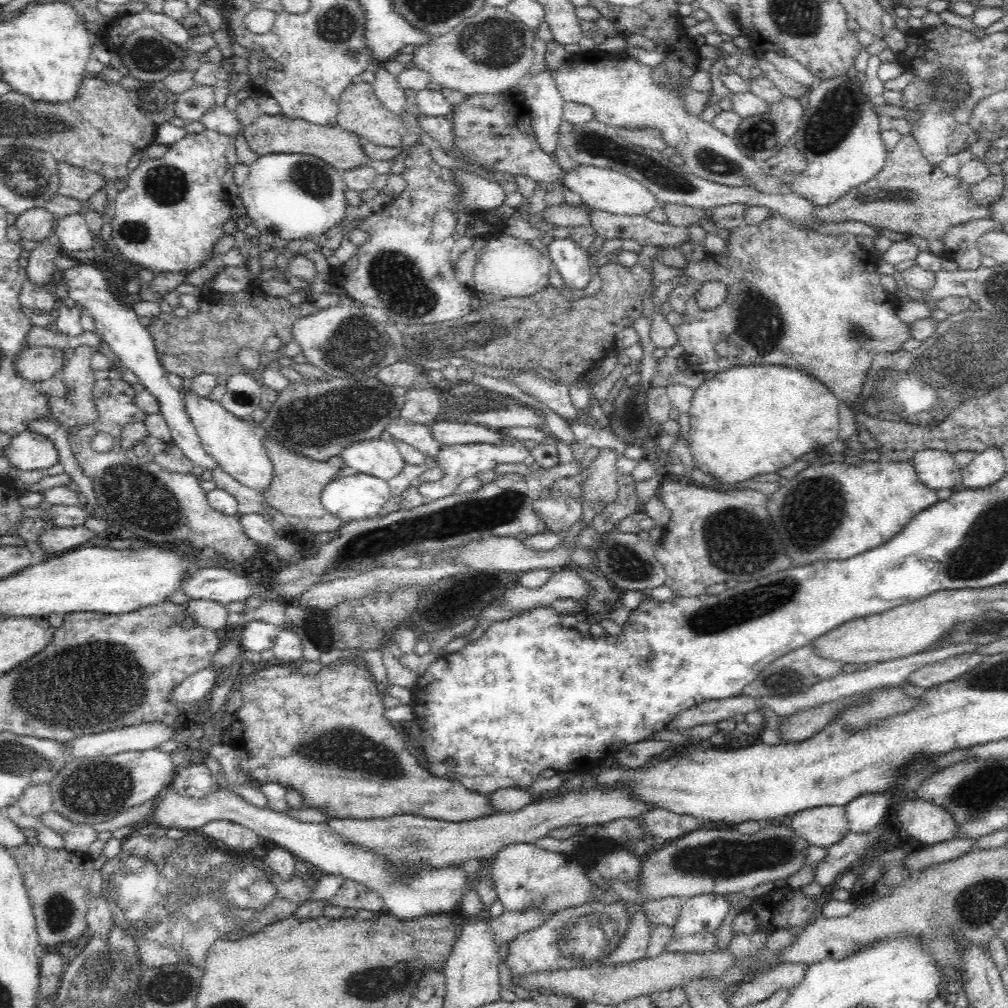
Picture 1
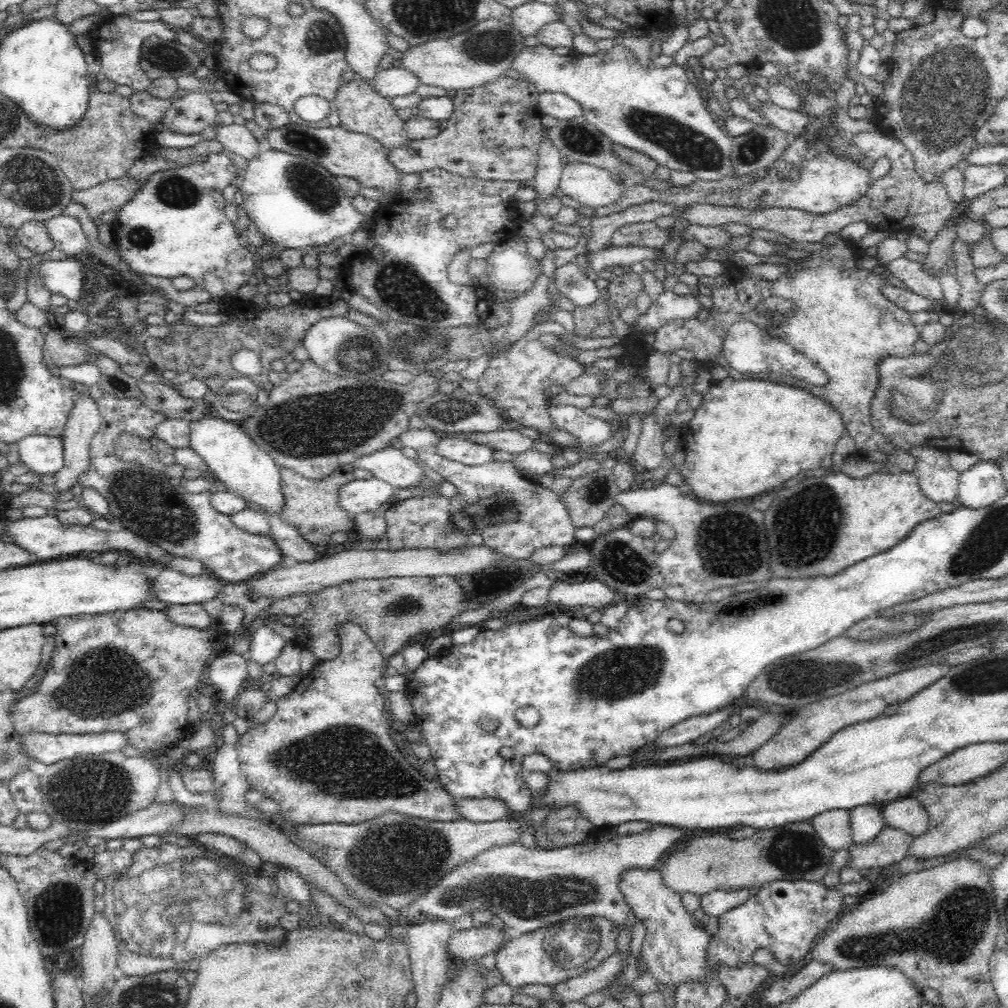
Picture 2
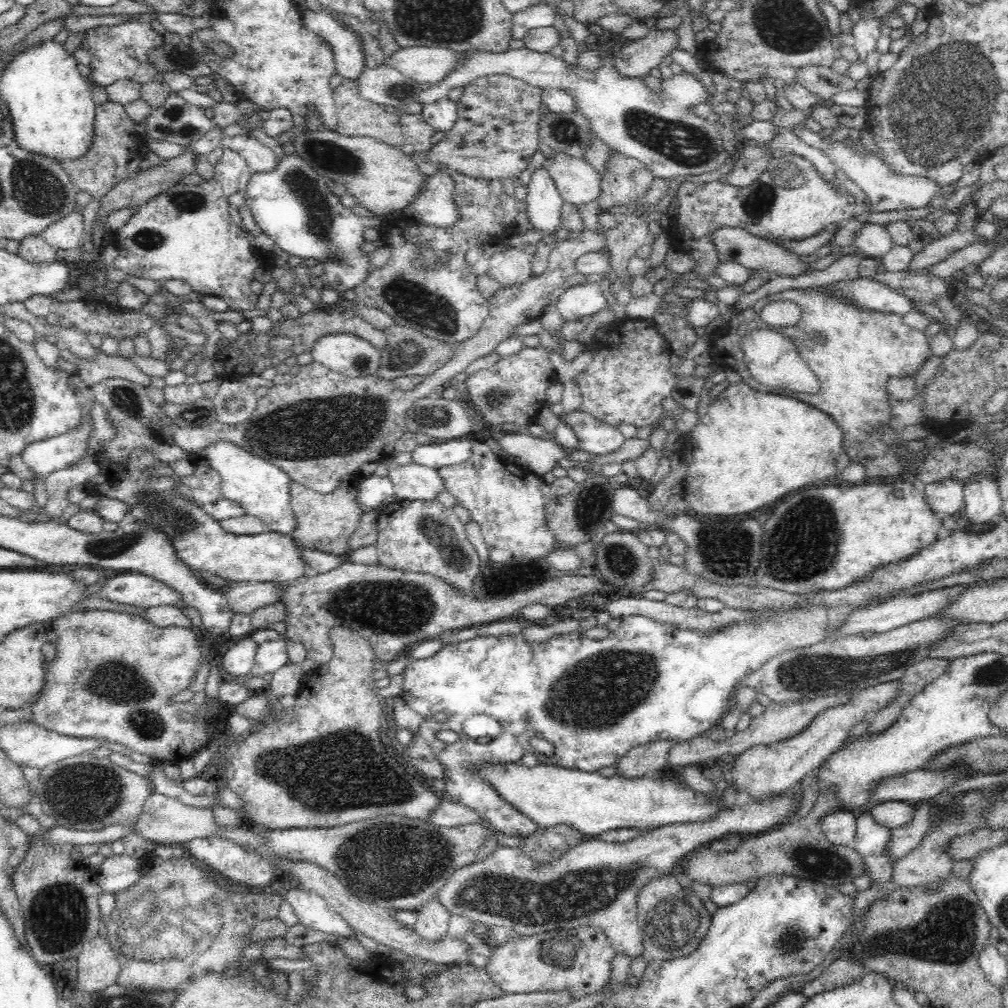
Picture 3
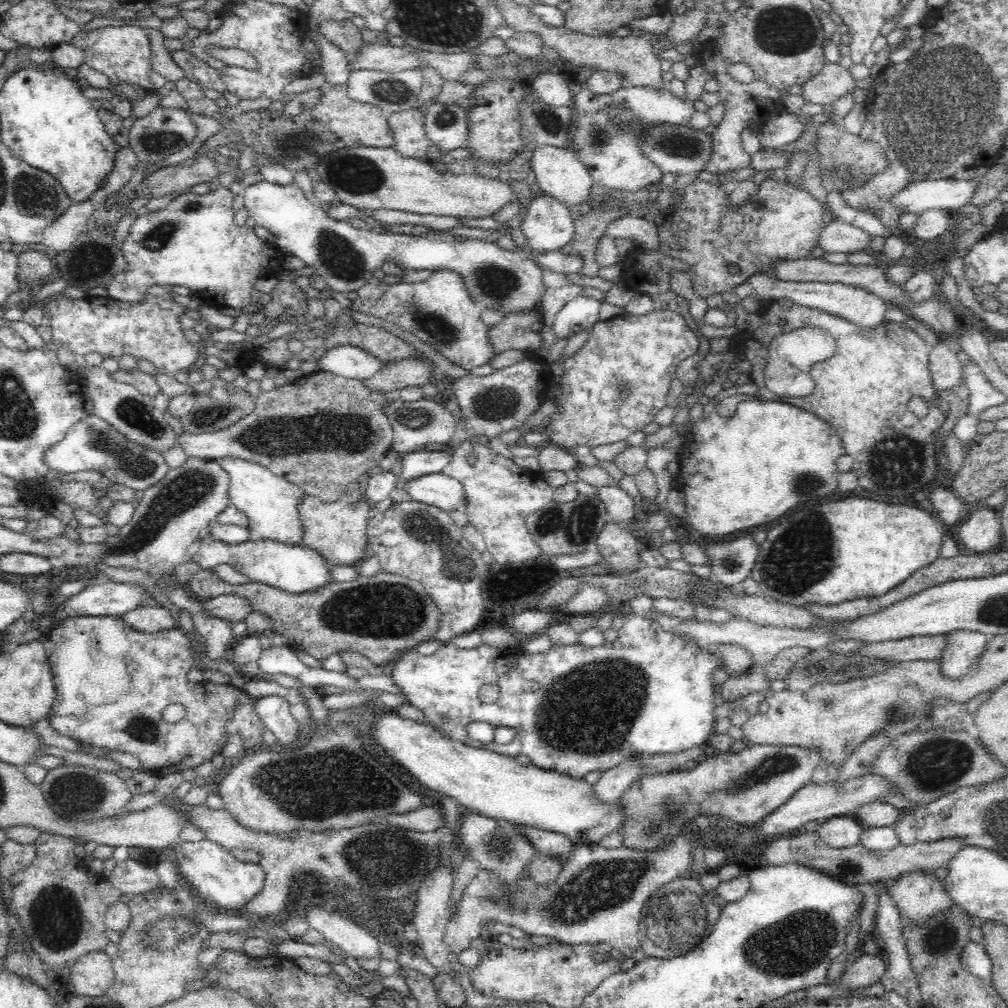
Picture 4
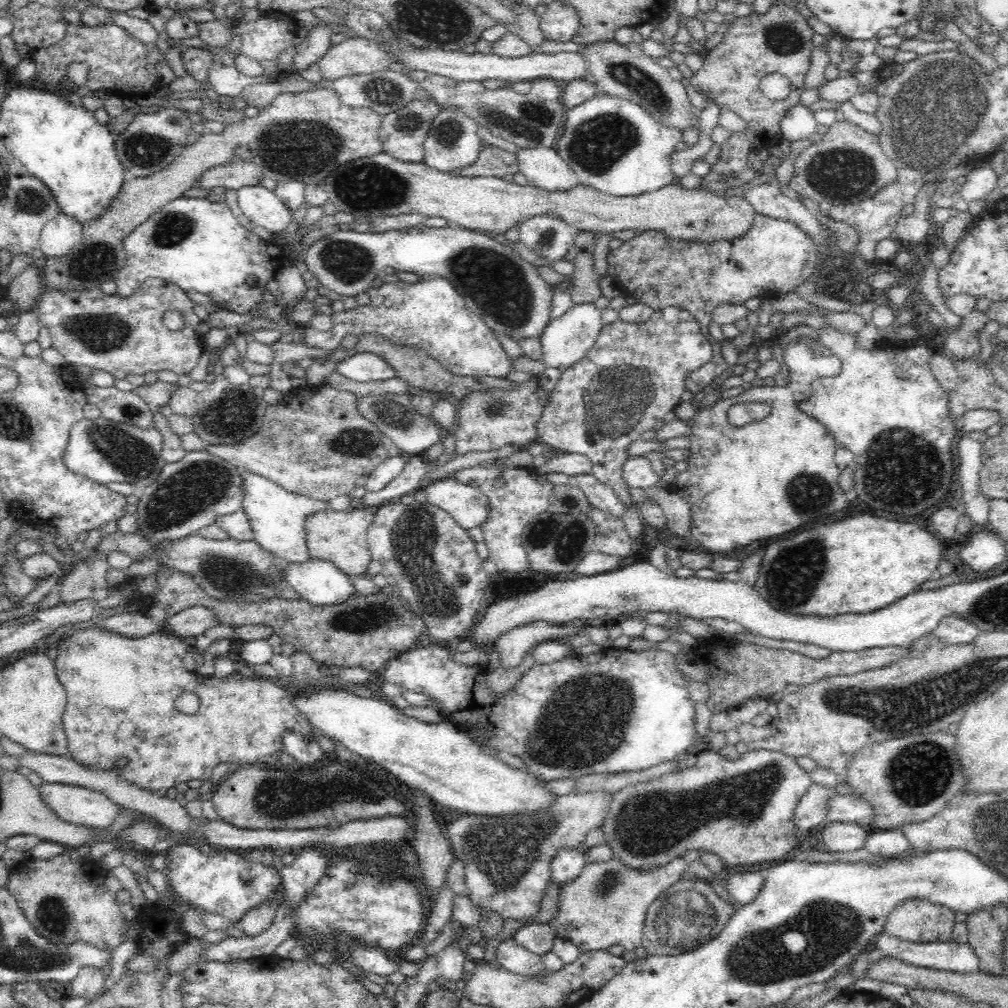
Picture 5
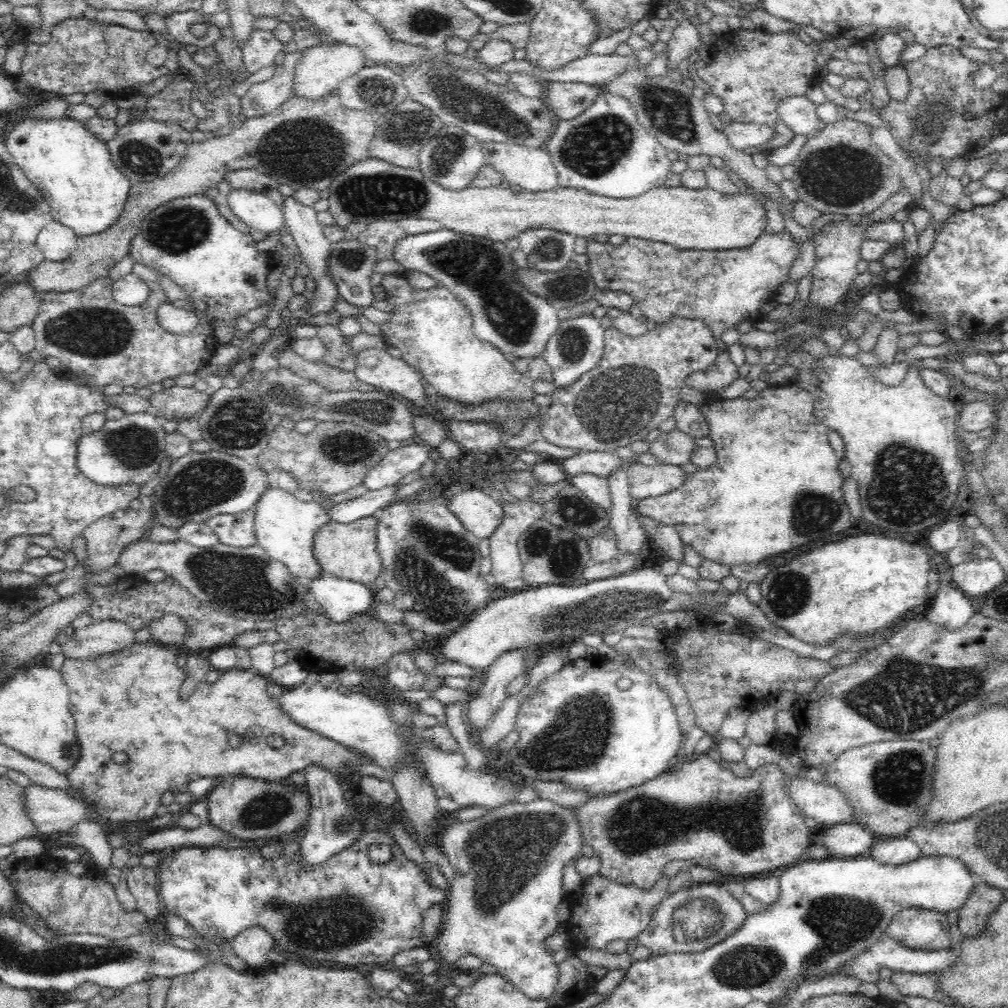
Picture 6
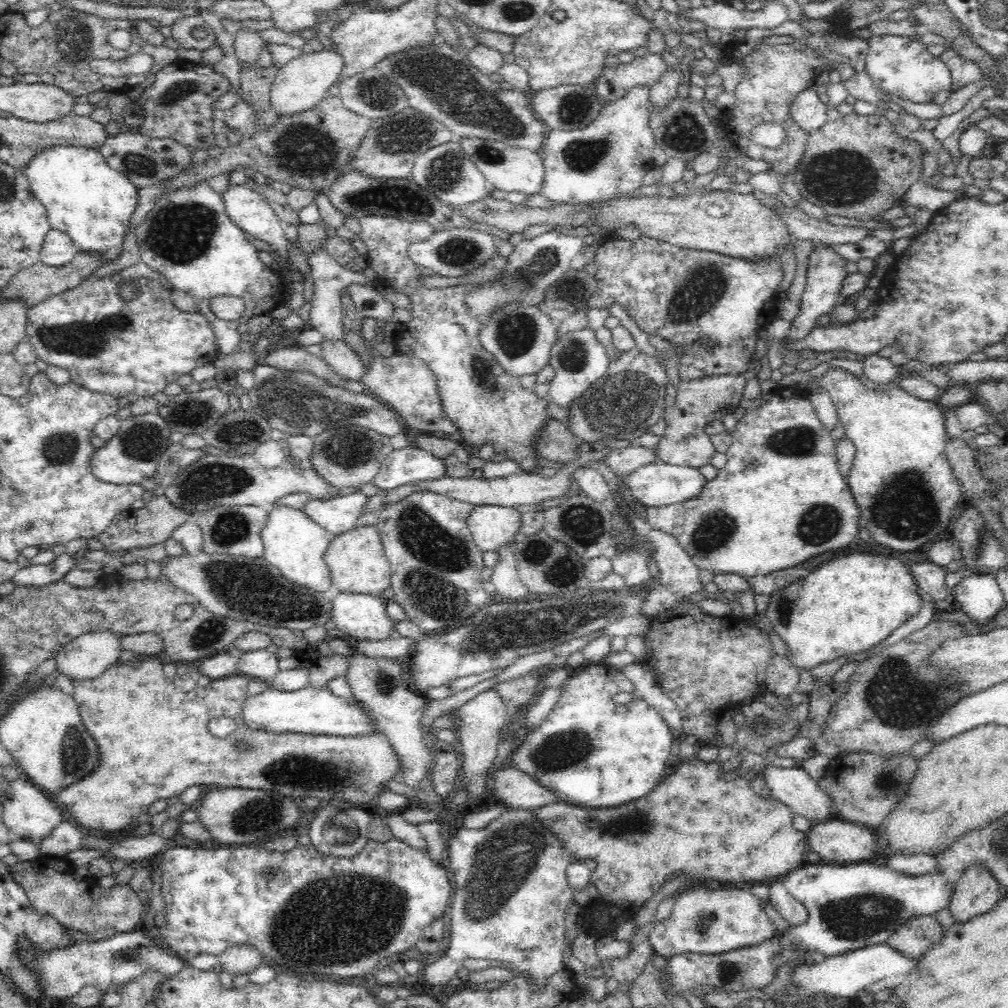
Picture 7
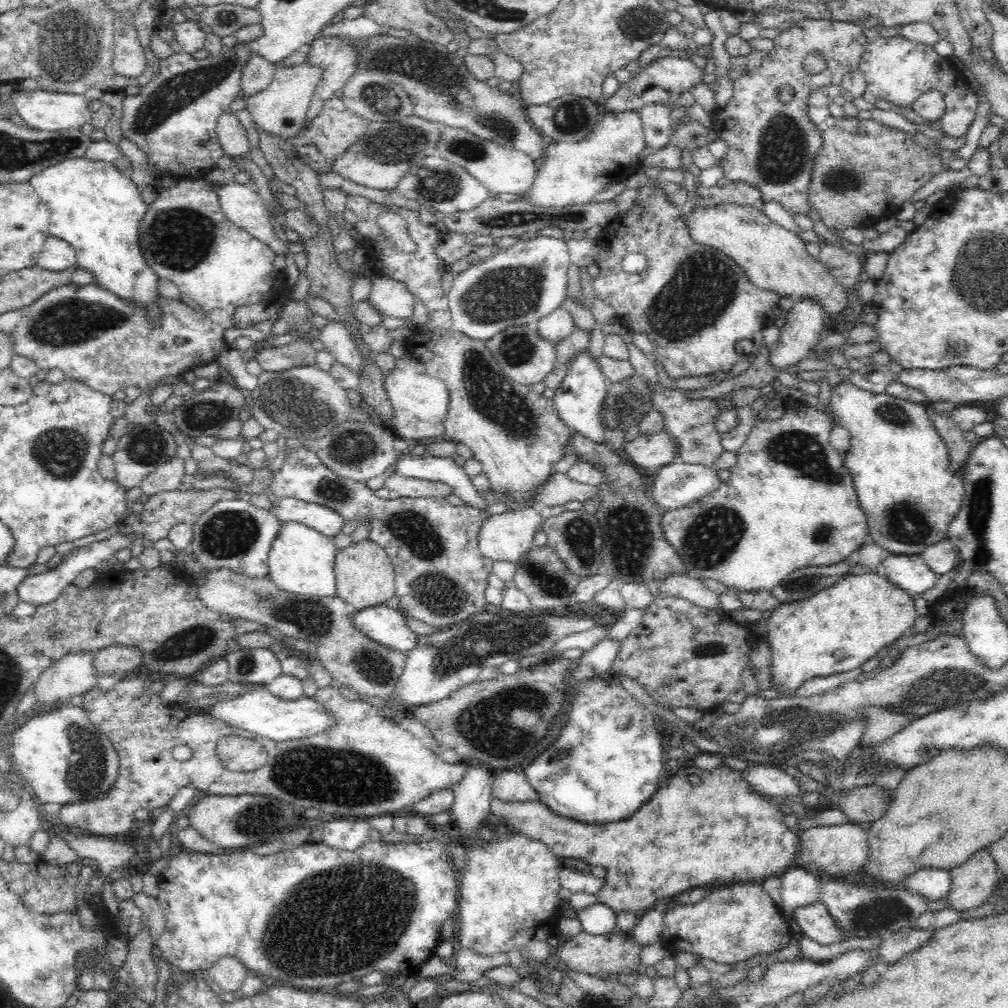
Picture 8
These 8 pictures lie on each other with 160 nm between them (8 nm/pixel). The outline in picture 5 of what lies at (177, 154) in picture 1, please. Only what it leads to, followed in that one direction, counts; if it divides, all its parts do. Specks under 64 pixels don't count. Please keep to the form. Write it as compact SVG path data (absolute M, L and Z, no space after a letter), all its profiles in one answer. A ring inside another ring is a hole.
M182 195L163 206L156 214L151 214L146 222L139 224L123 240L127 261L120 272L114 276L116 294L128 297L147 278L162 278L173 282L183 291L197 290L210 296L212 300L229 311L247 314L256 304L263 302L262 292L267 290L266 283L275 278L277 270L288 261L288 252L271 240L264 240L246 229L232 213L224 201L210 201L206 197L189 198ZM252 277L253 284L247 281Z

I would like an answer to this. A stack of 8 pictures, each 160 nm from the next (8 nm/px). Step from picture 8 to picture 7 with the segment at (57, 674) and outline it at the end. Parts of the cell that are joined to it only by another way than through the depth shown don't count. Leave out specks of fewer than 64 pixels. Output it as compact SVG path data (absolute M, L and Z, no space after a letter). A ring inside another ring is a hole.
M88 630L78 634L56 654L57 668L69 679L90 680L100 676L119 660L123 650L121 638L111 630Z

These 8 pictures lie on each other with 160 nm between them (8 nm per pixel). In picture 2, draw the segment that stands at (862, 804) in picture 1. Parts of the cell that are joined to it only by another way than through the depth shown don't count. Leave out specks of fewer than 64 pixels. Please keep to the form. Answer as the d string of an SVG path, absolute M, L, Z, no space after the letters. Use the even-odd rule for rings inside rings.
M880 804L856 806L850 811L852 839L856 845L871 842L886 827Z

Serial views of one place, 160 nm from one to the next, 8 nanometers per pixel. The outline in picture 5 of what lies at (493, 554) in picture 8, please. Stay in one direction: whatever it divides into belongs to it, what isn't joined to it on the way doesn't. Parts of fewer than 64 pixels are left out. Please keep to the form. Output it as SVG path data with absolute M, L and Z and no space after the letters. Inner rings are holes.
M452 475L426 482L420 490L426 502L445 510L462 528L480 526L488 516L488 499L482 492L457 482Z

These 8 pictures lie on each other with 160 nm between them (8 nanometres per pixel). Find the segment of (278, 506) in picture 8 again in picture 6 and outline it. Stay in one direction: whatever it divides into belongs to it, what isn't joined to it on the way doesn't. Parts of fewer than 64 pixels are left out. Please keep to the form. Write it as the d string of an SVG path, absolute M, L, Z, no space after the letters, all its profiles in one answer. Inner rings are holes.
M389 485L379 490L368 490L366 493L351 500L336 503L329 508L329 517L336 522L354 522L358 518L372 516L378 510L396 502L396 494L400 486Z

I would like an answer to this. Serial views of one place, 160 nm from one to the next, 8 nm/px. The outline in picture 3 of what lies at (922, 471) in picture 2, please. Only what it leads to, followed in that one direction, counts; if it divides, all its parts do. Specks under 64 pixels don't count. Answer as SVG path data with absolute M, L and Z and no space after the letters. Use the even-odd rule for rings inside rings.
M944 478L940 481L930 482L921 489L925 501L935 513L956 514L964 506L964 485L962 481Z

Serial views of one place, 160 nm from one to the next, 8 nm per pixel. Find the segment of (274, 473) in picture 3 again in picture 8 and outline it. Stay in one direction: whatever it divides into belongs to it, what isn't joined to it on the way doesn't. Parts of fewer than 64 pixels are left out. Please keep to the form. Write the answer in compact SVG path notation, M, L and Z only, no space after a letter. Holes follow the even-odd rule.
M282 520L280 530L274 536L268 550L269 575L278 588L294 594L312 596L334 596L336 581L334 576L334 556L337 546L334 539L321 532L293 520Z

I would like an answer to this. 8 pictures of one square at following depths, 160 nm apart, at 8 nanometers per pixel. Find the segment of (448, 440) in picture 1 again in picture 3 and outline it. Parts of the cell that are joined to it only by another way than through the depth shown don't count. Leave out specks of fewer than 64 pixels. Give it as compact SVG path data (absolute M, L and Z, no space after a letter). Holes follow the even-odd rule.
M525 430L503 432L502 437L496 440L500 448L507 454L512 454L518 458L527 460L529 470L538 476L552 471L558 464L560 458L565 457L565 449L556 440L552 441L548 438L534 437Z

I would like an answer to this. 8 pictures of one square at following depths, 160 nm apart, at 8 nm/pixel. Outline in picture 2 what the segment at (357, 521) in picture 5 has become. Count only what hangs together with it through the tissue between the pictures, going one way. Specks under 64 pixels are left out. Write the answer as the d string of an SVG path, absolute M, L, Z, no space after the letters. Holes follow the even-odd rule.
M342 464L339 468L324 479L314 481L310 478L294 473L294 470L280 467L281 490L284 495L284 506L278 514L282 520L291 524L309 543L324 544L331 548L328 536L332 532L350 532L355 529L352 514L342 510L338 505L339 489L354 479L354 468L351 464Z

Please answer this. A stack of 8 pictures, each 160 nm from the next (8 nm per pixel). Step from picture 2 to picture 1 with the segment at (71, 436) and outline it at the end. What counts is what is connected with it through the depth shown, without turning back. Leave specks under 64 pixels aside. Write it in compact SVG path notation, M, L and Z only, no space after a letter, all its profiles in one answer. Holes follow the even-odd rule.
M81 345L74 348L74 355L68 362L64 364L63 370L58 373L60 380L67 386L70 394L68 397L47 397L47 404L50 408L50 413L60 421L70 435L70 430L74 428L82 428L84 424L90 424L98 418L98 412L93 402L93 388L95 377L92 369L92 356L98 352L98 347L90 347L88 345Z

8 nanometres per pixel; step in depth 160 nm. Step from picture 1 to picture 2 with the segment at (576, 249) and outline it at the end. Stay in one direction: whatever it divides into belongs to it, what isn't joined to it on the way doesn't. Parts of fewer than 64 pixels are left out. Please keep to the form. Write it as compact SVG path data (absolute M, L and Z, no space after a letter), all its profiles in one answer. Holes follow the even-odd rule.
M570 261L556 268L553 284L561 294L570 298L575 306L594 304L600 299L599 296L604 295L603 290L588 279L576 261Z

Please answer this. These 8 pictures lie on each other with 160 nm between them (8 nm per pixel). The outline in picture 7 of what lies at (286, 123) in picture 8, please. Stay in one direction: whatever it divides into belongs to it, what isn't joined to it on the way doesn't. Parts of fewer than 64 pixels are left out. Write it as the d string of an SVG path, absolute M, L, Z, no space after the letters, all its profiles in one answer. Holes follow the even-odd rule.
M334 49L302 53L279 68L270 89L270 104L277 114L296 114L314 108L323 98L335 91L335 82L344 68L343 56Z

